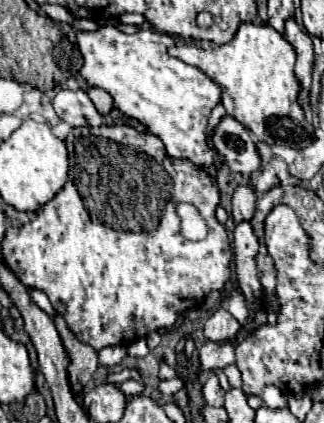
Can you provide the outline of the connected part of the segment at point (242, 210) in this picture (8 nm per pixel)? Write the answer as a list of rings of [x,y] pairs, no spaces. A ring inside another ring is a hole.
[[[237,187],[233,195],[233,211],[231,217],[235,223],[239,221],[251,221],[255,211],[255,191],[251,187]]]

